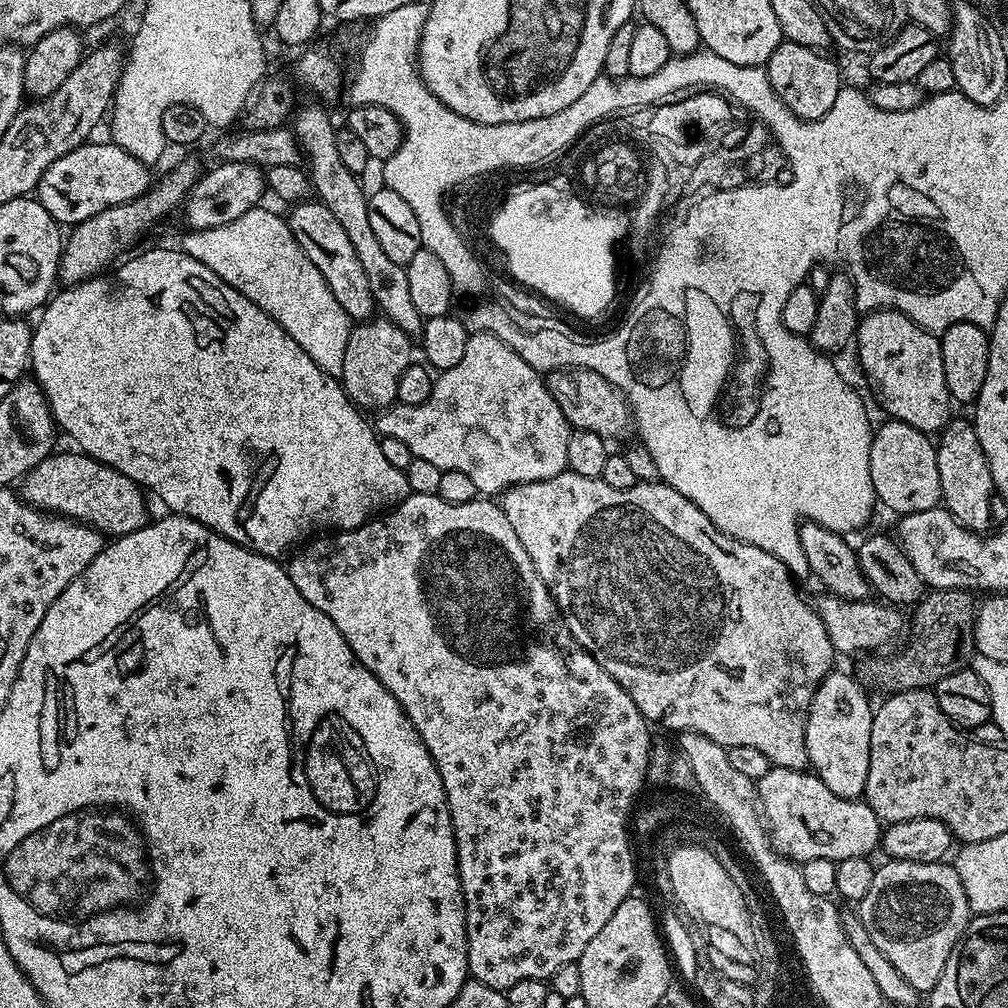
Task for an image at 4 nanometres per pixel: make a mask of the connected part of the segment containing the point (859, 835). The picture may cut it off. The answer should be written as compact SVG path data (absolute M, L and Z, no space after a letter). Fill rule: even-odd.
M769 767L768 773L758 782L758 802L765 807L765 813L770 814L776 822L778 839L788 844L798 862L814 858L838 861L855 856L871 857L872 851L881 847L882 821L876 817L872 807L863 799L847 800L834 794L834 790L830 790L830 786L826 786L811 771Z

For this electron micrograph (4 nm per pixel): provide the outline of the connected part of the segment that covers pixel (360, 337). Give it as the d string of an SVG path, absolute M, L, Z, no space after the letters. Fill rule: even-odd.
M362 319L353 327L346 342L346 362L342 362L342 374L339 377L348 399L364 410L389 407L396 400L398 378L402 378L402 370L406 370L414 360L412 344L408 341L411 340L409 333L390 319L374 319Z

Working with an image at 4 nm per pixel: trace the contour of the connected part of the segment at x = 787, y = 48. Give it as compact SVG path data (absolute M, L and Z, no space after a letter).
M784 40L770 54L766 71L770 86L778 94L781 105L789 108L801 121L822 120L834 106L842 87L840 68L823 51L804 46L793 40Z

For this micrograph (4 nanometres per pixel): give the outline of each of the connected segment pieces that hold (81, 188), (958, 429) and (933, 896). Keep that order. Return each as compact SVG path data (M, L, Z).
M89 142L70 150L42 174L35 195L41 206L61 226L75 226L82 221L102 214L110 207L130 203L149 191L149 165L134 158L117 144Z
M955 419L943 431L936 444L936 457L938 458L938 478L940 479L940 499L943 507L951 512L952 517L957 522L963 524L965 528L973 533L980 534L984 527L988 524L988 519L992 516L992 496L994 500L994 485L992 483L992 475L990 474L990 466L988 459L984 456L982 446L978 442L978 434L975 427L971 423L968 424L964 420Z
M889 859L888 864L879 865L874 874L874 882L870 882L870 890L866 890L866 898L858 902L858 915L866 934L870 934L870 942L874 942L877 950L916 988L917 993L931 993L933 986L942 978L942 970L956 949L964 932L968 928L970 909L966 890L962 886L962 878L958 878L955 867L951 863L910 862L909 860Z

